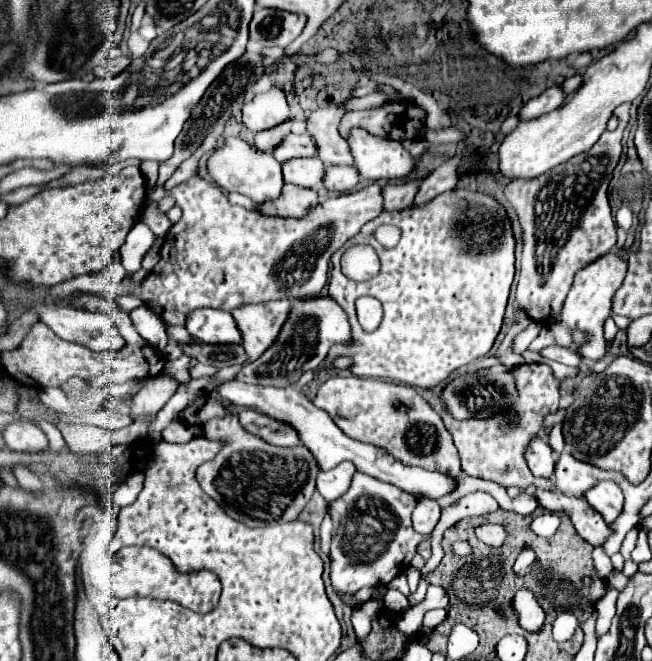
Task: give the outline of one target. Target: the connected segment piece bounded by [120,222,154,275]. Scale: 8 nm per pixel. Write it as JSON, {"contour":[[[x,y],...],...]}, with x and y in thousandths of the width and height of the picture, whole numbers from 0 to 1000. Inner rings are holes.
{"contour":[[[218,336],[207,337],[206,346],[193,359],[193,368],[184,377],[187,401],[196,416],[206,416],[215,407],[215,395],[224,386],[227,371],[233,371],[233,362],[236,352],[230,349],[230,343],[224,343]]]}

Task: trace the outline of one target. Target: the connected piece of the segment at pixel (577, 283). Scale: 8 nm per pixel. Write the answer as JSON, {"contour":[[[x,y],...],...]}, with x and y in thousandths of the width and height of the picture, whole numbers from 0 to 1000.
{"contour":[[[929,383],[923,389],[917,389],[914,395],[902,398],[899,404],[893,404],[877,428],[877,437],[865,455],[865,467],[862,467],[862,489],[859,495],[833,495],[828,507],[816,516],[811,530],[827,533],[831,528],[831,519],[840,522],[862,522],[862,525],[880,525],[877,513],[871,513],[871,501],[877,498],[890,498],[890,501],[902,501],[902,507],[908,507],[908,513],[902,513],[902,519],[896,519],[896,525],[887,525],[887,531],[893,534],[896,543],[908,543],[917,546],[929,537],[929,525],[926,525],[926,504],[923,504],[923,492],[929,486],[929,480],[936,477],[936,455],[939,446],[951,437],[957,419],[960,419],[960,407],[963,407],[963,395],[948,386],[948,383]]]}

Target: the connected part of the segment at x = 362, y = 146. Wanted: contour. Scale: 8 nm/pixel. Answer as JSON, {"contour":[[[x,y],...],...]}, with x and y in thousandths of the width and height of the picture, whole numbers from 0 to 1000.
{"contour":[[[537,195],[531,207],[543,253],[555,271],[604,274],[629,265],[638,238],[632,238],[610,213],[577,207],[561,195]]]}

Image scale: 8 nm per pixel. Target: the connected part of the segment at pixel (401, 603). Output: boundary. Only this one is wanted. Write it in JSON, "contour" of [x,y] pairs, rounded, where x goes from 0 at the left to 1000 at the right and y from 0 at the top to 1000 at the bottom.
{"contour":[[[595,891],[592,900],[589,900],[589,918],[592,918],[595,924],[617,927],[617,924],[623,924],[629,915],[626,915],[623,900],[617,900],[617,897],[607,894],[607,891]]]}

